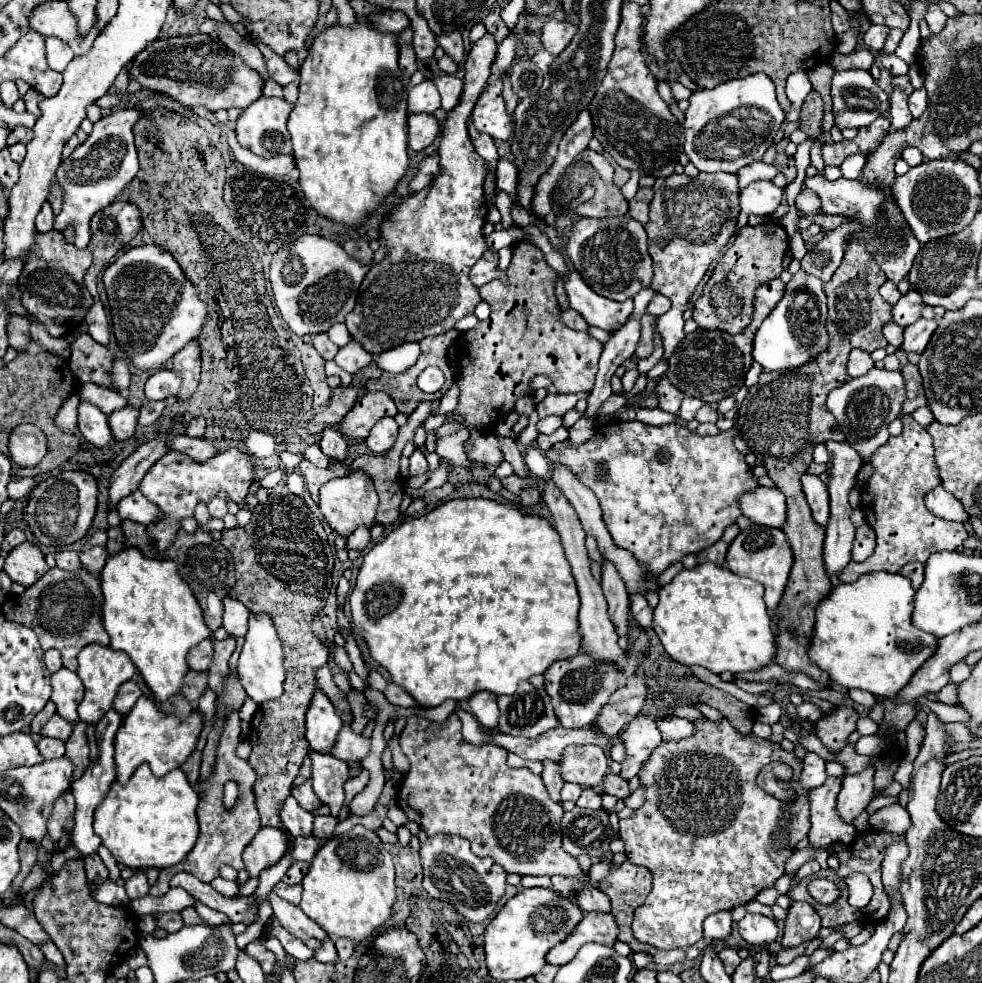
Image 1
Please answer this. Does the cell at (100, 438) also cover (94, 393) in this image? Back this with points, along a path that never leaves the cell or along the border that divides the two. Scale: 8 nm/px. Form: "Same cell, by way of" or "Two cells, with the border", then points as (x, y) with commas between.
Two cells, with the border (81, 403), (89, 402), (90, 404), (93, 404), (94, 406), (96, 406), (96, 408), (99, 408), (101, 411), (104, 411), (108, 415)

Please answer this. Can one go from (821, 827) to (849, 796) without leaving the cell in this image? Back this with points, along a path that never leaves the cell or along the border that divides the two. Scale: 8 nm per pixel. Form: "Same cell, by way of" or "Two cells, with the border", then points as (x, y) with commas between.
Two cells, with the border (843, 779), (842, 790), (840, 790), (840, 793), (836, 798), (835, 811), (838, 811), (839, 819), (842, 819), (845, 825), (852, 826)

